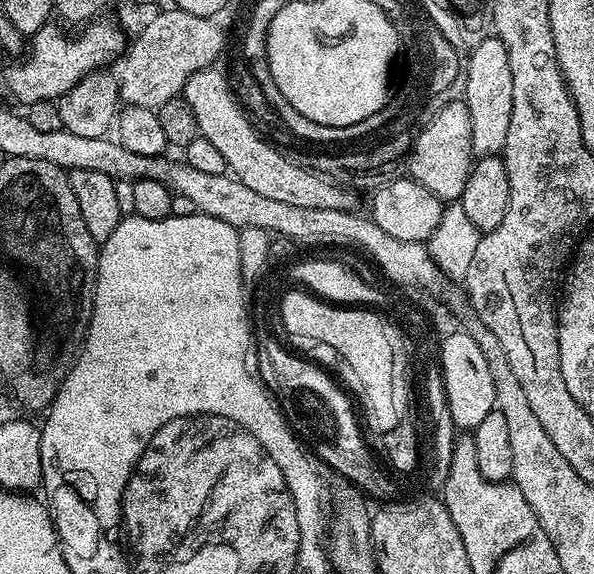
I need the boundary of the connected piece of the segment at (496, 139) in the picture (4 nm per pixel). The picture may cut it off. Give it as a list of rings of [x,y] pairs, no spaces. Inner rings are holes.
[[[488,36],[469,51],[465,62],[469,122],[473,124],[471,153],[475,156],[495,156],[502,151],[505,136],[509,136],[509,120],[513,116],[513,71],[509,69],[509,52],[498,36]]]

